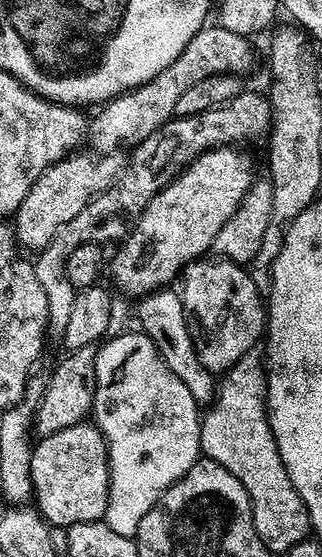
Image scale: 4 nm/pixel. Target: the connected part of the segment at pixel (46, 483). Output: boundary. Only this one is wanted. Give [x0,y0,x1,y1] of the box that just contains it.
[31,423,111,529]

